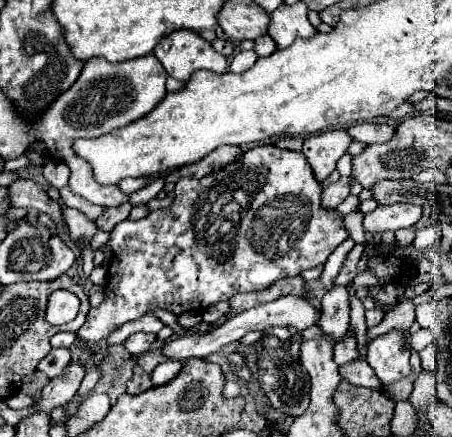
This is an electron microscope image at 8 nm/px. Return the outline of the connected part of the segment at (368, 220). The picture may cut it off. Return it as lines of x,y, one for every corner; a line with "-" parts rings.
392,204
378,206
374,212
364,214
364,232
382,234
386,230
398,230
416,224
422,218
422,208
412,204

